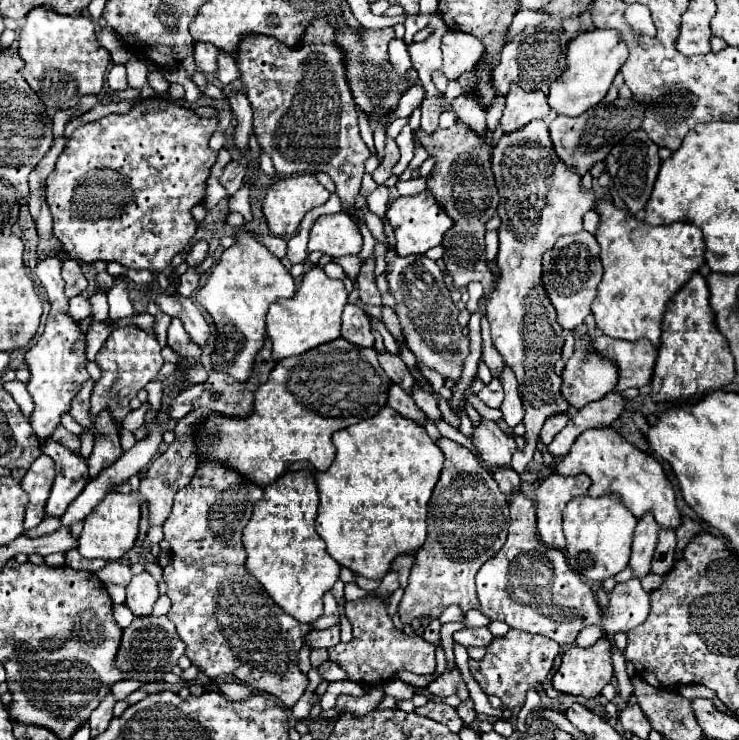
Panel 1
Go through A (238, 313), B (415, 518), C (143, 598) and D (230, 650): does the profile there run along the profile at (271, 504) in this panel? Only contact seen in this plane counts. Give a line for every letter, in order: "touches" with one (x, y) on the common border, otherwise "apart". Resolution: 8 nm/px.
A: apart
B: touches (315, 523)
C: apart
D: touches (256, 577)

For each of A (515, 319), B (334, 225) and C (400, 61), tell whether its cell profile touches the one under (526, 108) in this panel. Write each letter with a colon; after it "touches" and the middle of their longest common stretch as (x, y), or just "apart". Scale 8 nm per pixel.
A: touches (525, 125)
B: apart
C: apart

